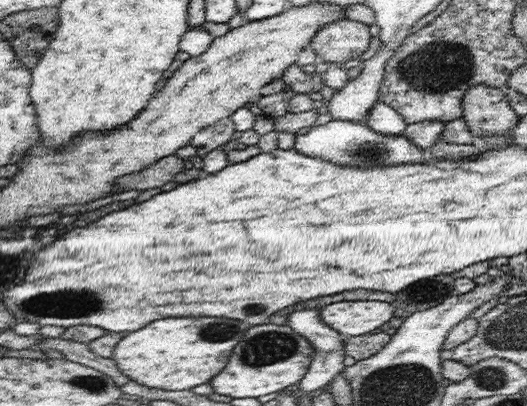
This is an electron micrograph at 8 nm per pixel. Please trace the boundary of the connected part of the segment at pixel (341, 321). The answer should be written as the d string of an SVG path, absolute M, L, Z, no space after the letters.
M337 301L331 303L329 307L320 309L320 318L325 325L329 325L336 329L342 336L343 341L349 336L362 336L378 327L385 327L383 323L387 323L393 317L393 309L391 305L387 305L386 301Z

